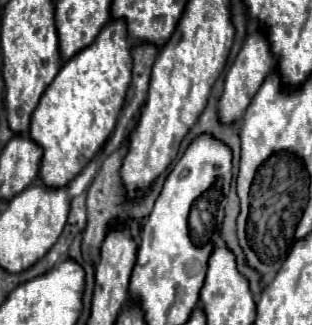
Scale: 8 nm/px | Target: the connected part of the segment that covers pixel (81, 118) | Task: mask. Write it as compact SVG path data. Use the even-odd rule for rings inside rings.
M109 19L91 45L87 45L85 49L81 49L77 55L73 55L71 59L63 63L53 83L41 95L31 115L31 125L29 125L29 137L43 147L41 179L45 185L51 185L51 187L67 185L77 173L81 173L87 161L107 141L107 137L115 129L119 111L127 95L127 87L131 83L131 67L133 67L133 59L131 59L131 49L129 49L127 25L123 19Z

